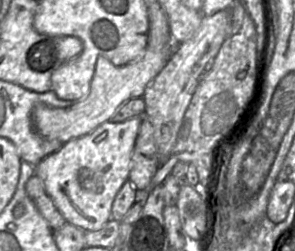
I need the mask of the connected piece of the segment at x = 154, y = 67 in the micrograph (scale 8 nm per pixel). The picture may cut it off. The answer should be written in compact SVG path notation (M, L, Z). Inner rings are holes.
M171 38L163 50L146 48L142 55L123 66L115 66L108 59L99 57L86 97L67 108L51 107L43 103L36 103L33 106L31 119L35 131L46 139L58 140L62 143L89 134L100 124L110 121L126 101L142 97L146 86L162 70L173 52L173 39Z

